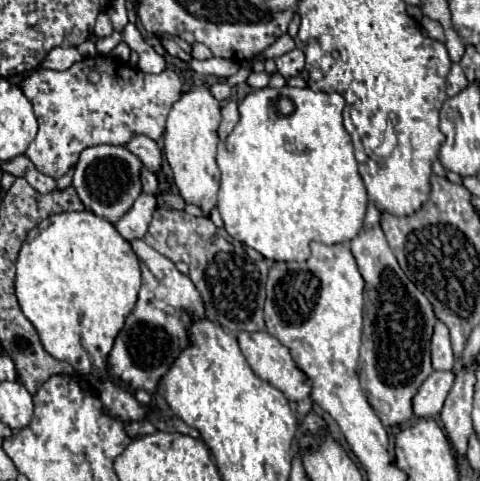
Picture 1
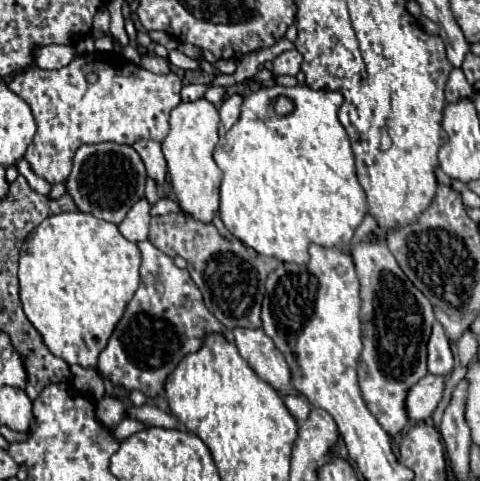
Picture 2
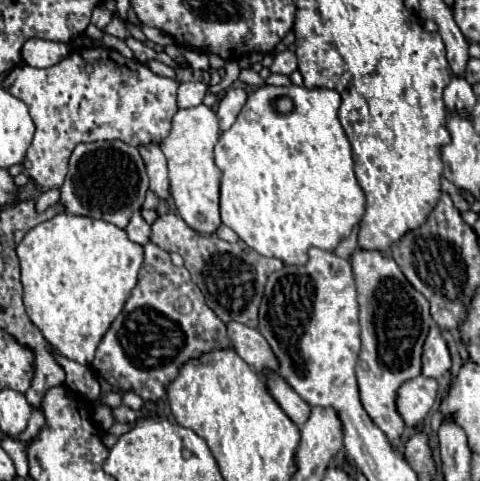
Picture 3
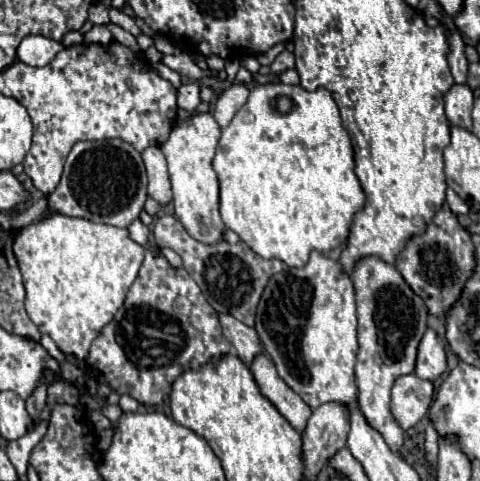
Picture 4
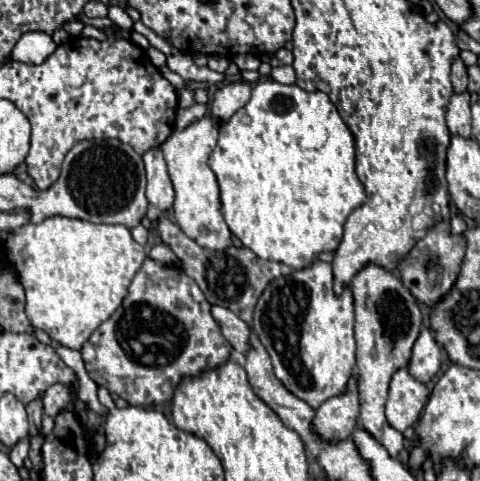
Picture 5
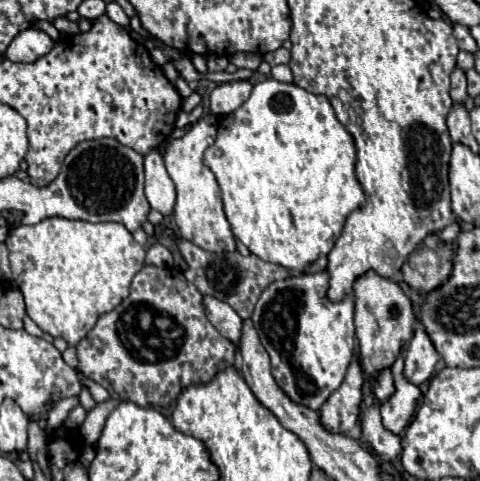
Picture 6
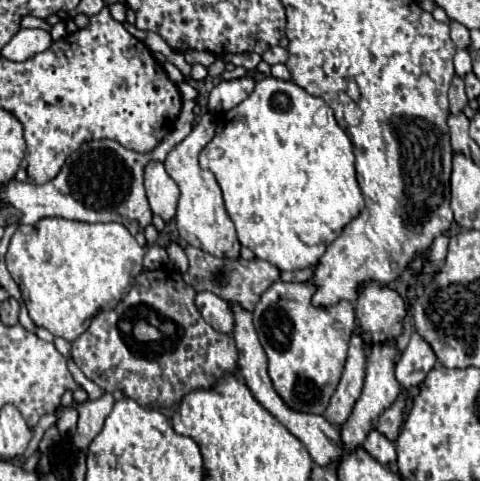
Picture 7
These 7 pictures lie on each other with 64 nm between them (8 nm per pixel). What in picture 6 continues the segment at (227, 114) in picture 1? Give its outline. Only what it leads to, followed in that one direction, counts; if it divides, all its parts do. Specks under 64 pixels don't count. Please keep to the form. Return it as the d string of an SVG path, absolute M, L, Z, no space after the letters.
M236 80L236 82L226 82L218 84L210 92L210 114L214 116L226 116L240 108L252 92L252 82L250 80Z

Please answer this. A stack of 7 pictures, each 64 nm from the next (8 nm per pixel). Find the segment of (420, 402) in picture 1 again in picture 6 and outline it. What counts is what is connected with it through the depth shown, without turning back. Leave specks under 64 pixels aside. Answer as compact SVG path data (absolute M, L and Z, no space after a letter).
M405 348L402 349L401 354L396 358L396 362L392 364L396 392L380 408L380 416L382 416L384 428L388 428L392 434L398 434L398 436L404 432L404 428L412 420L412 414L416 410L416 404L418 404L418 398L422 396L418 386L410 384L403 376L404 350Z

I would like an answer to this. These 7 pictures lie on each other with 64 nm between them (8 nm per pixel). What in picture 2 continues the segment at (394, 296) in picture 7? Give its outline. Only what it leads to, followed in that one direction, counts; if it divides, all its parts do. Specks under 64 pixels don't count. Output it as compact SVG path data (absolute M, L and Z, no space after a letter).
M362 240L352 248L352 260L360 282L362 300L362 354L358 366L358 382L362 398L380 426L390 434L406 428L408 416L404 398L410 386L426 376L426 344L430 338L432 314L430 300L406 278L386 242Z

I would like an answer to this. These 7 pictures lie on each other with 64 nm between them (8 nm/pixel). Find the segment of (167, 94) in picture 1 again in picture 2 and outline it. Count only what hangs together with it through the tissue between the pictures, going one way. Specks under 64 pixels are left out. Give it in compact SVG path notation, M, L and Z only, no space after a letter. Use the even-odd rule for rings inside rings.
M92 52L76 56L68 66L62 66L58 70L42 70L42 68L26 68L24 72L16 74L12 82L8 84L12 92L16 92L26 104L30 104L30 110L36 120L36 136L32 140L32 146L26 150L26 160L32 168L32 172L50 184L64 182L72 168L72 156L76 148L82 144L96 144L96 142L118 142L118 144L134 144L136 140L156 140L162 142L168 134L168 118L170 110L180 104L180 78L170 74L154 74L140 66L140 70L126 62L118 52ZM94 74L96 82L90 82L88 76Z

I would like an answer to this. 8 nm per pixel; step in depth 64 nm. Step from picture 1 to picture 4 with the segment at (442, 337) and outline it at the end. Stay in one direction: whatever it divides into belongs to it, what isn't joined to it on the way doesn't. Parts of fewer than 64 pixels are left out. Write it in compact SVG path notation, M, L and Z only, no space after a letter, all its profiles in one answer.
M426 330L420 340L418 356L416 356L416 376L422 380L436 380L446 370L446 352L444 346L438 342L434 330Z

